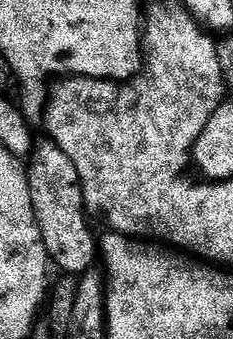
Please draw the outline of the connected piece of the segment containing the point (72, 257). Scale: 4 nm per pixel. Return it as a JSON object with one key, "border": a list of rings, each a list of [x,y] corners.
{"border":[[[44,140],[36,142],[27,161],[31,207],[35,207],[35,219],[50,262],[56,268],[58,265],[62,274],[80,275],[98,264],[99,241],[89,230],[91,217],[85,208],[85,196],[75,163],[67,159],[67,151],[63,151],[53,140]]]}

